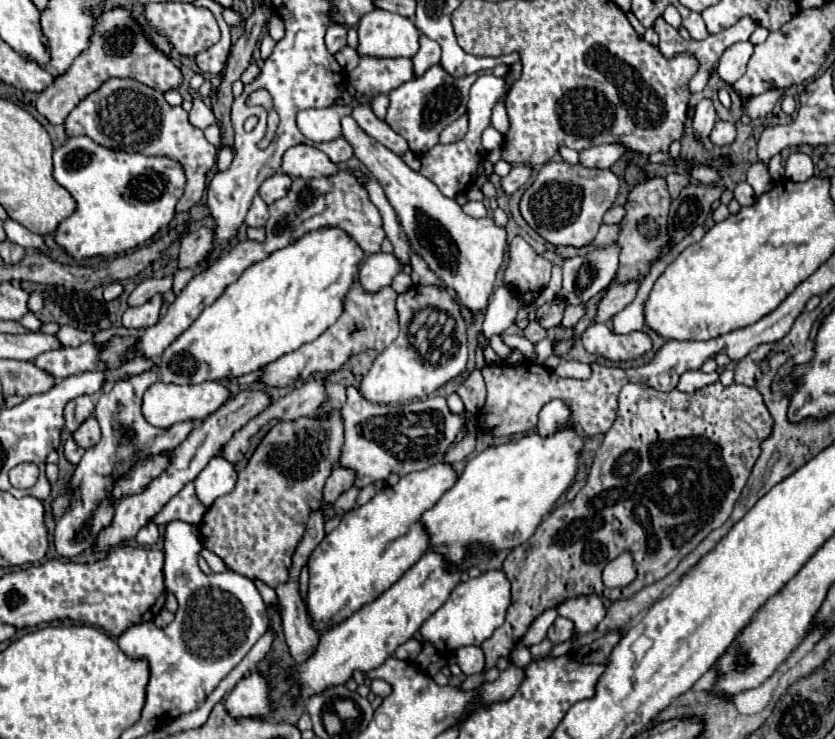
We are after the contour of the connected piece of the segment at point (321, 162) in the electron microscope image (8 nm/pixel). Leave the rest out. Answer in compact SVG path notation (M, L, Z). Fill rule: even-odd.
M295 145L291 147L285 157L281 171L289 177L303 177L303 179L319 179L319 177L333 177L339 173L339 167L317 147L311 145Z

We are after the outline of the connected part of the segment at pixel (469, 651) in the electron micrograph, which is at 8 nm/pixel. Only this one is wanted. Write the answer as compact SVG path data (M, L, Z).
M465 647L465 649L457 649L457 653L449 657L448 663L456 663L465 675L473 675L473 673L483 671L485 655L481 647Z

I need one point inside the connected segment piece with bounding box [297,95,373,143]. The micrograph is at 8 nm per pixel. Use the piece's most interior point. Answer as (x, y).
(316, 124)

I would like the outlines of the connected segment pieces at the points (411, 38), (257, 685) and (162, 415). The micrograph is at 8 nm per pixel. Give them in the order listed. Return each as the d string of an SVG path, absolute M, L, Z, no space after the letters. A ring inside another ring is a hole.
M375 9L359 21L359 55L413 57L419 51L419 29L407 17Z
M251 673L249 677L243 677L235 689L231 691L229 699L225 701L225 707L233 717L257 717L269 713L269 701L267 701L267 683L259 673Z
M157 381L147 389L143 397L143 415L155 427L171 427L179 421L203 421L207 415L215 413L229 397L231 391L219 381L203 381L199 385L165 385Z

